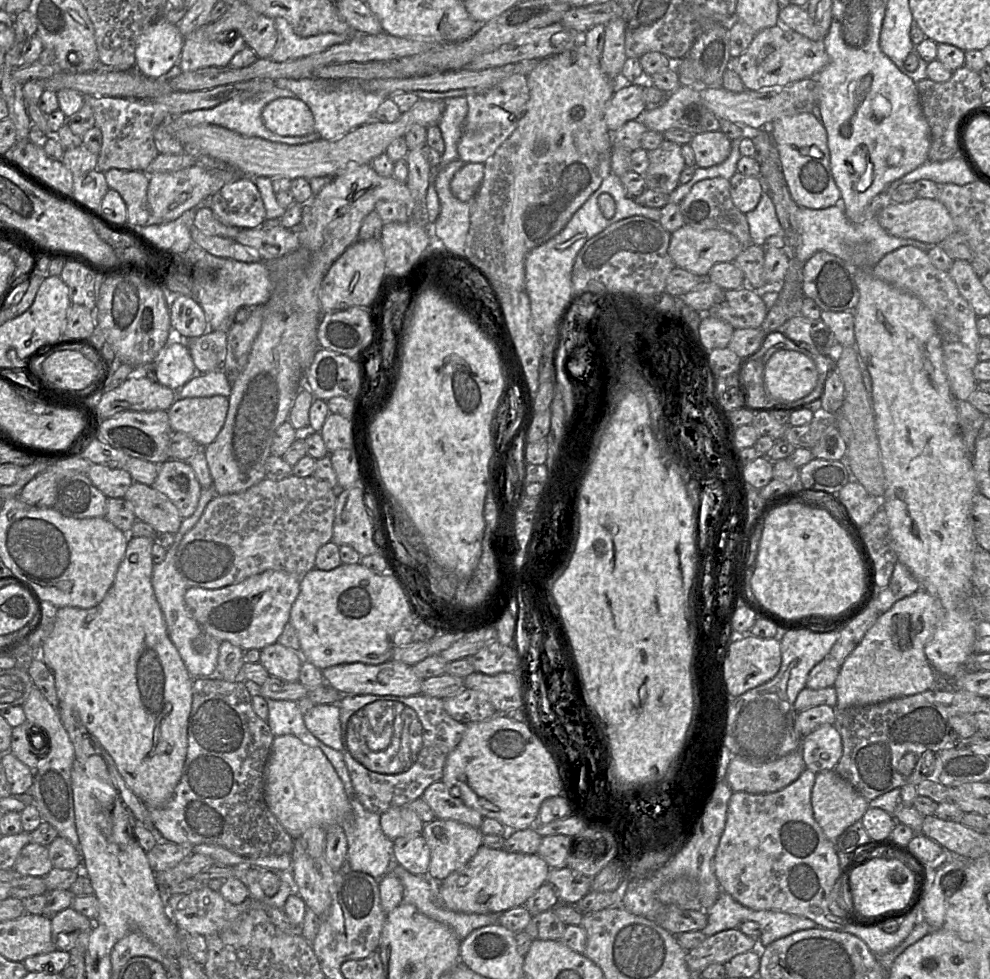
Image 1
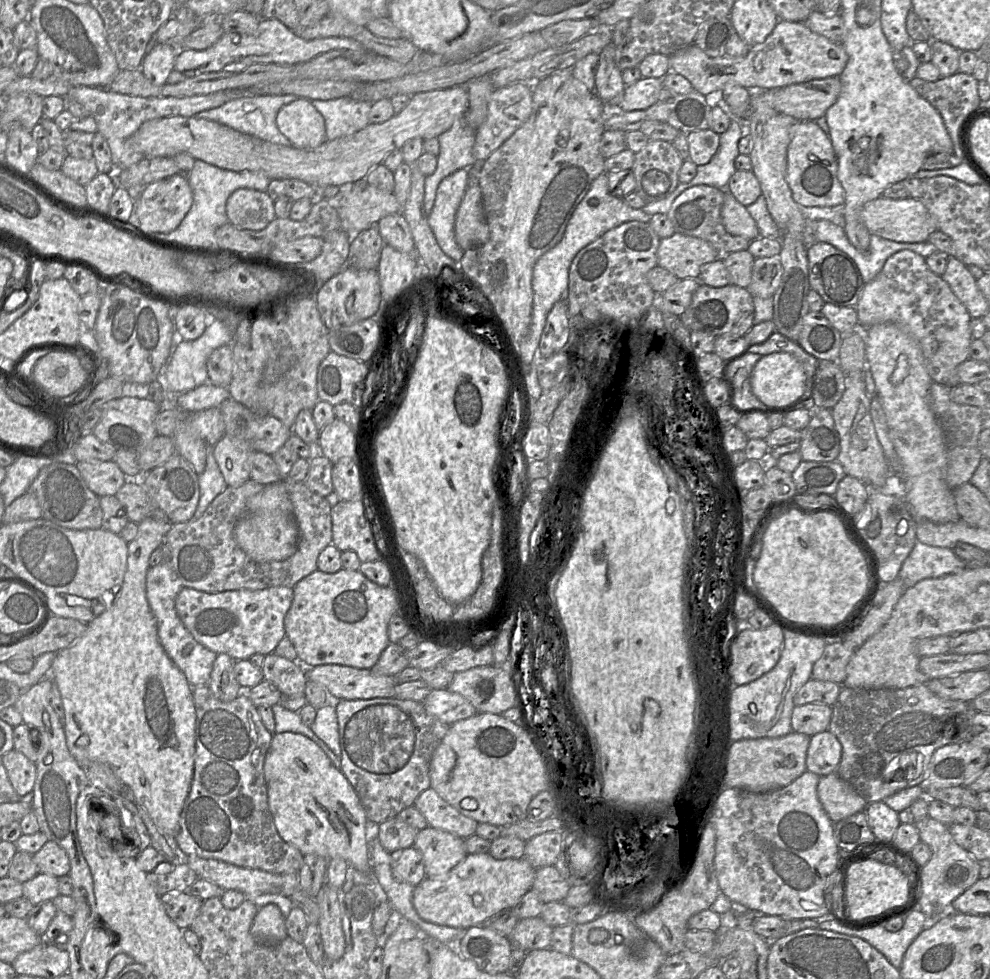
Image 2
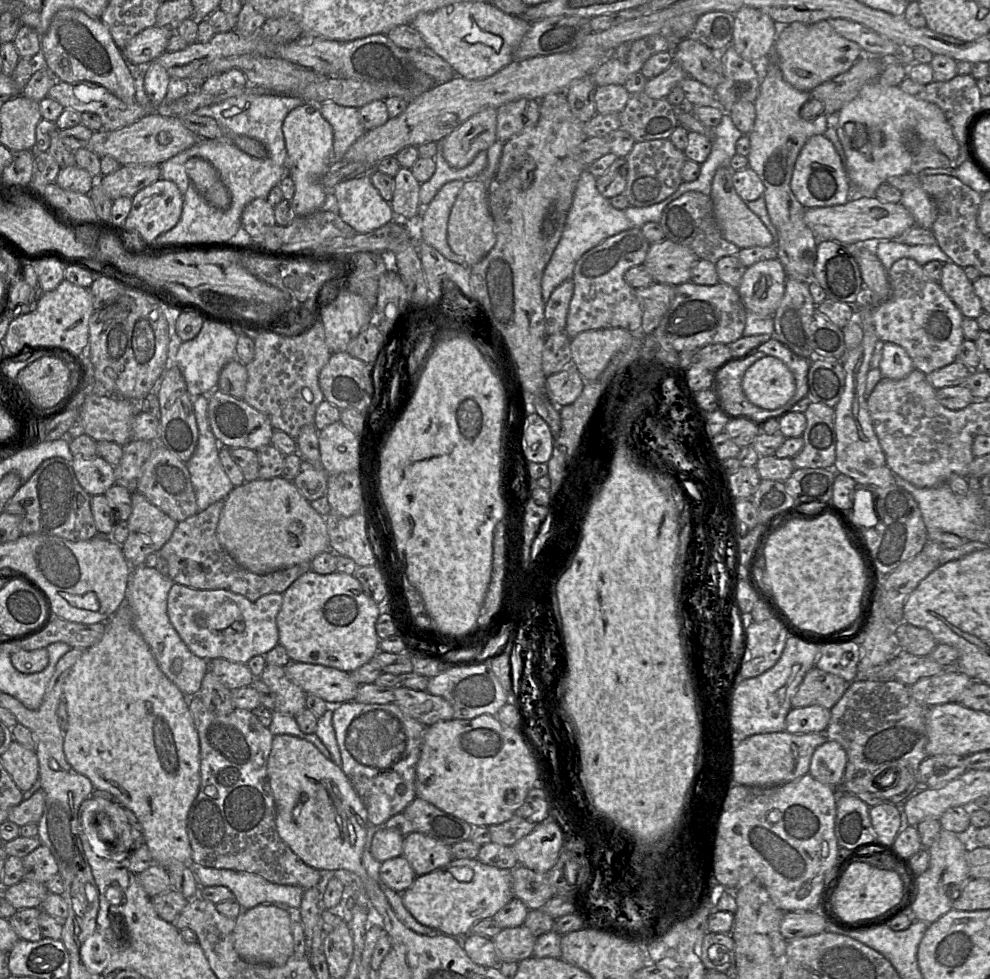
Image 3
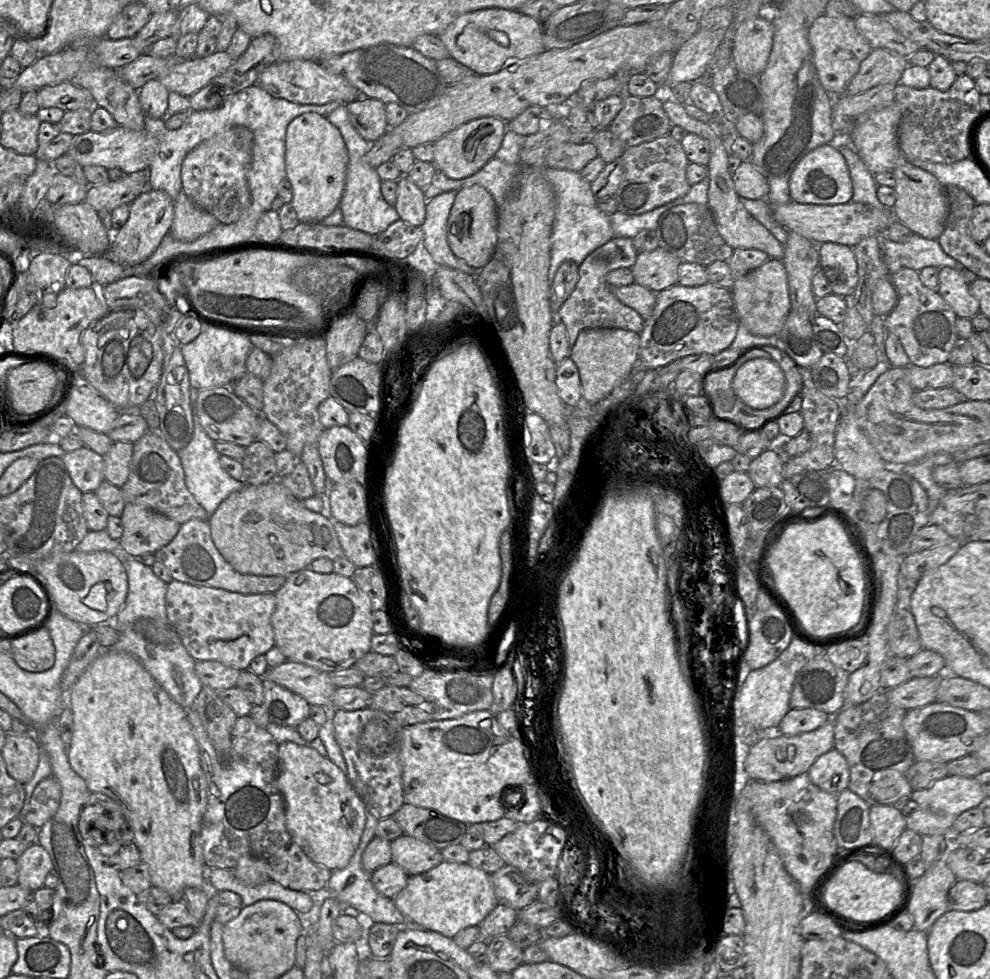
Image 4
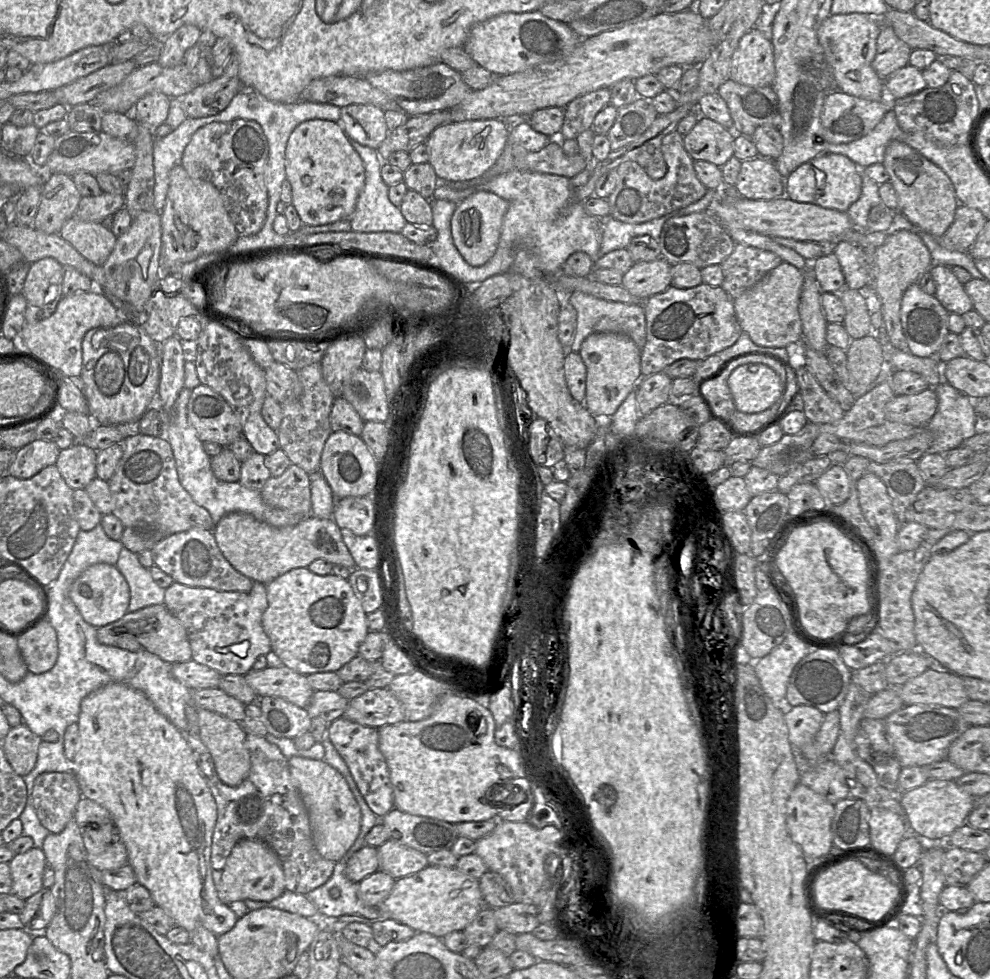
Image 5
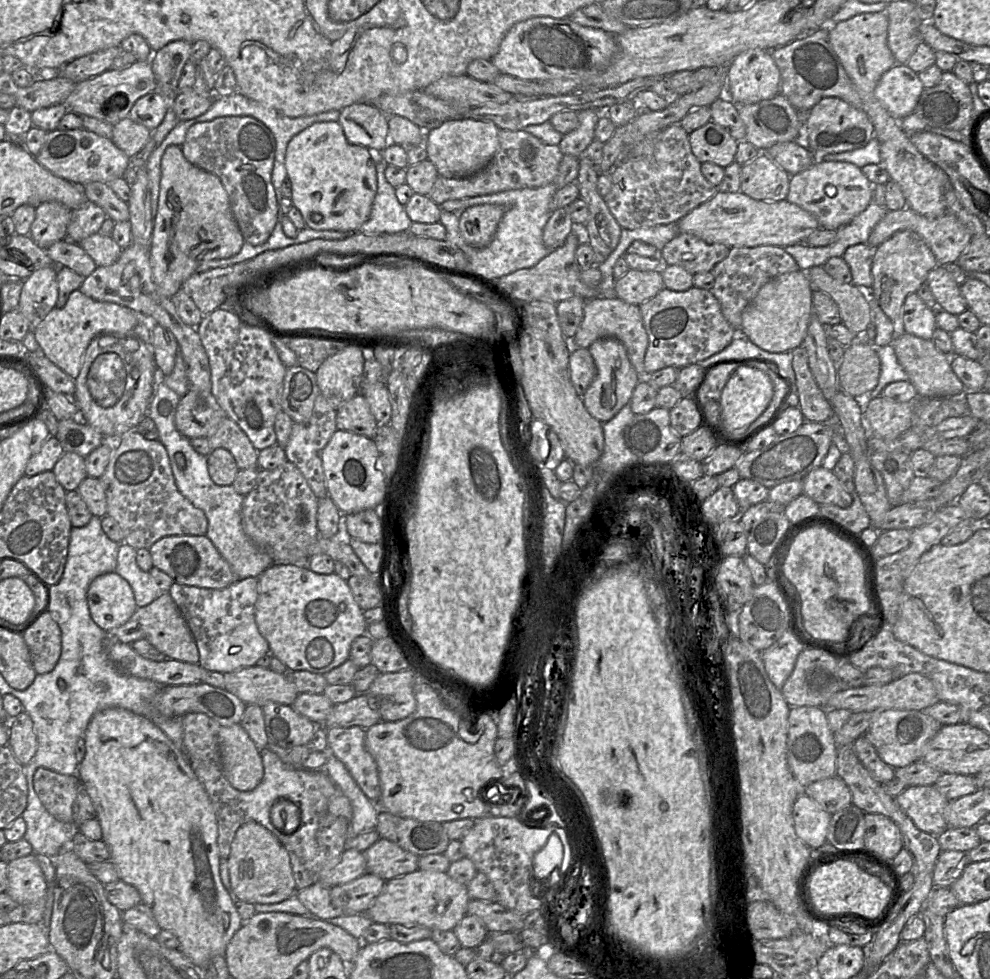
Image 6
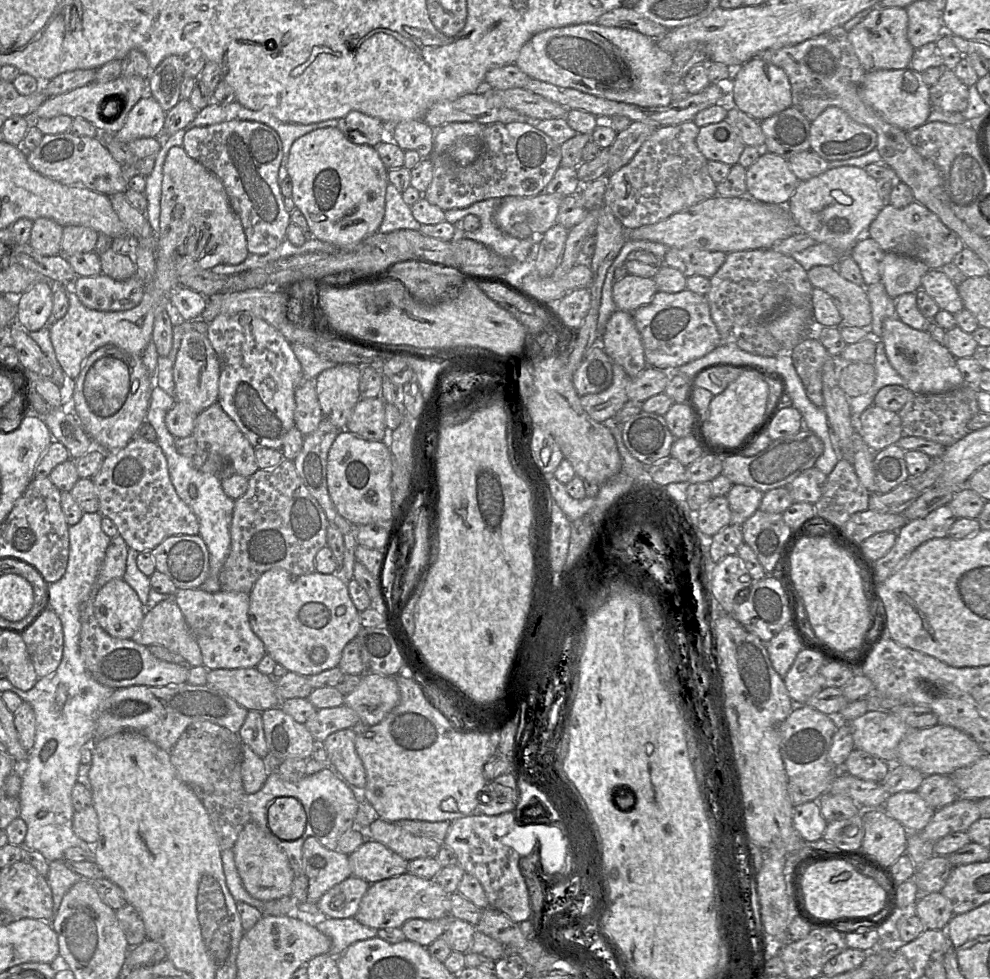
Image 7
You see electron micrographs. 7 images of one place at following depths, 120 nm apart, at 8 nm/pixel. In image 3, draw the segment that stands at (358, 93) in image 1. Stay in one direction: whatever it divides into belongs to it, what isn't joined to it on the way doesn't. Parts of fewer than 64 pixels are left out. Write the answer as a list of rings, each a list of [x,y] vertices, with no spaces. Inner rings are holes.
[[[322,102],[318,107],[333,129],[332,163],[339,162],[348,148],[366,131],[359,108],[342,106],[335,102]]]

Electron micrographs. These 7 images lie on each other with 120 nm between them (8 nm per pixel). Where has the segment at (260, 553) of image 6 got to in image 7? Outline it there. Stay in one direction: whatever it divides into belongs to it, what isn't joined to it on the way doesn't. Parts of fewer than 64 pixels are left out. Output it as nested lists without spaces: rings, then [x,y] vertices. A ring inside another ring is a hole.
[[[157,385],[151,391],[146,420],[156,432],[156,443],[162,449],[168,465],[169,476],[178,496],[191,508],[199,521],[199,535],[207,545],[209,552],[209,575],[201,585],[202,590],[210,593],[221,590],[219,574],[230,551],[230,526],[233,517],[235,500],[227,496],[222,488],[221,479],[214,474],[203,473],[193,465],[192,457],[181,455],[175,447],[175,437],[165,424],[167,412],[176,400]]]

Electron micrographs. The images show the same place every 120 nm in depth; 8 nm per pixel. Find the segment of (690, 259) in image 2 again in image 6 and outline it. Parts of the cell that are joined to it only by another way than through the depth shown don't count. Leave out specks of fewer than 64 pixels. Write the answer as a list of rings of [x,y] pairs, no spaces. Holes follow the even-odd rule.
[[[629,269],[615,282],[615,294],[626,303],[641,305],[665,288],[661,270]]]

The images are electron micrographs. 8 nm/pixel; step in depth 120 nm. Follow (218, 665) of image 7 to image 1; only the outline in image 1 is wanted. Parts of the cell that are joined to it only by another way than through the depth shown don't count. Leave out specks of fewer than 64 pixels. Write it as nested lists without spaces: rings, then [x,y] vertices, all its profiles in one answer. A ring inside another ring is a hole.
[[[268,570],[220,589],[190,587],[185,602],[202,629],[218,641],[228,641],[244,651],[261,650],[275,644],[289,622],[290,612],[300,592],[300,579]]]

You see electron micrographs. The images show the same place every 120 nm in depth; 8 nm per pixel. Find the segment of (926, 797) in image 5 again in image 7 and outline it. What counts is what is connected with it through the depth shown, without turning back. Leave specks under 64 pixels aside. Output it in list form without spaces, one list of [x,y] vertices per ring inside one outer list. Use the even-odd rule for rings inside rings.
[[[917,791],[891,794],[881,808],[908,832],[922,831],[935,813]]]

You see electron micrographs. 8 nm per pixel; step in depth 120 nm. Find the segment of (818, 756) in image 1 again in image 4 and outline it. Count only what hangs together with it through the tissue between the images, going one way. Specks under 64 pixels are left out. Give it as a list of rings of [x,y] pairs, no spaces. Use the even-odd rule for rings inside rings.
[[[835,748],[819,756],[807,774],[814,785],[835,795],[847,789],[850,780],[848,763]]]

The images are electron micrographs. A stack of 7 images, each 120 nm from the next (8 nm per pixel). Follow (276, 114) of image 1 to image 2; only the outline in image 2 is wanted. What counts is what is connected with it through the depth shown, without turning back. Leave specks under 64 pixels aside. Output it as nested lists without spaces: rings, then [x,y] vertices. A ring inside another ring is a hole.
[[[299,97],[281,107],[276,124],[296,148],[311,150],[327,141],[324,118],[307,98]]]

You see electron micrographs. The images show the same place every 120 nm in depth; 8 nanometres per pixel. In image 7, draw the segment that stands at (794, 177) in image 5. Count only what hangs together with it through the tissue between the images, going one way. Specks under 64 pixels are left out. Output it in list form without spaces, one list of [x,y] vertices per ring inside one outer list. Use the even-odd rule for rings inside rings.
[[[842,166],[800,181],[787,203],[787,209],[798,231],[808,234],[816,243],[826,243],[839,255],[850,255],[856,243],[863,236],[868,236],[870,224],[885,205],[878,192],[877,180],[864,168]]]

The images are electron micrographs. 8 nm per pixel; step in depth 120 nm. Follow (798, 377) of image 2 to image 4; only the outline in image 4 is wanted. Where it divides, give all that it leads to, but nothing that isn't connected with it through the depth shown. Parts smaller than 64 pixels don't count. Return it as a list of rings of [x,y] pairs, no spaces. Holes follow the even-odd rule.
[[[754,360],[745,363],[737,371],[733,388],[747,406],[764,410],[781,401],[786,390],[786,379],[776,363]]]

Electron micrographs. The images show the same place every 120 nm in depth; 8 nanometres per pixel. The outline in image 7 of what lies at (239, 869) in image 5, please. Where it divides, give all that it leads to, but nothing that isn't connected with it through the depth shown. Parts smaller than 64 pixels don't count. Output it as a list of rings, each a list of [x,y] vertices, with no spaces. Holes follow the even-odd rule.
[[[247,823],[232,848],[234,861],[242,884],[255,899],[263,902],[290,896],[294,872],[285,852],[255,823]]]

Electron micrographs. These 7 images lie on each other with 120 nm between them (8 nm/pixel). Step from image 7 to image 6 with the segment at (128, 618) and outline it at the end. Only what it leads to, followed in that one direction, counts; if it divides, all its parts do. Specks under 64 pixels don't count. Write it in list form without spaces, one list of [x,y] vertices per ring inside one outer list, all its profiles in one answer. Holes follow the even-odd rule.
[[[116,572],[96,577],[87,592],[89,611],[104,631],[113,631],[126,623],[138,608],[129,583]]]

